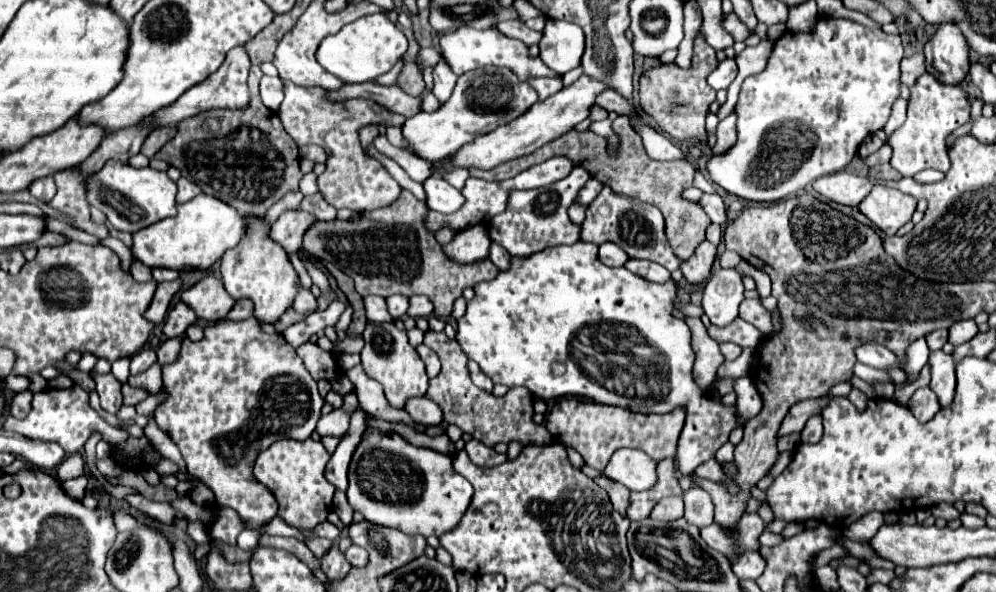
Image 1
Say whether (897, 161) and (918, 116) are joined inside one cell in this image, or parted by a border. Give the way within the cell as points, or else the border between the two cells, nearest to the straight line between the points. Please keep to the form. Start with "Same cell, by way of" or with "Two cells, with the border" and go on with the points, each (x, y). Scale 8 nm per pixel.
Same cell, by way of (917, 143)

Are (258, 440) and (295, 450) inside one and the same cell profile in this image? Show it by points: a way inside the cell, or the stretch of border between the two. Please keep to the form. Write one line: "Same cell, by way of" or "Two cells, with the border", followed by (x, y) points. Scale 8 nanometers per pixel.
Two cells, with the border (277, 515), (279, 506), (274, 493), (254, 476), (254, 462), (258, 454), (266, 450), (276, 440), (291, 438), (302, 441), (311, 438)

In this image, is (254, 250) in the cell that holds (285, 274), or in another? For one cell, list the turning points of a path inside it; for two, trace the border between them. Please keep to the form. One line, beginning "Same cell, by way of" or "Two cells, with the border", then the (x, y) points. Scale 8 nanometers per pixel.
Same cell, by way of (280, 271)

